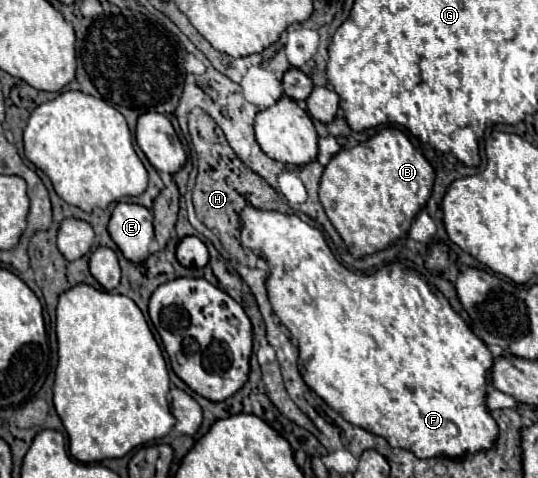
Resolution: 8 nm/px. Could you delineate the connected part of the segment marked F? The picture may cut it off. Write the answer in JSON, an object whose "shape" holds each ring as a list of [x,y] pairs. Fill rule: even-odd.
{"shape":[[[246,206],[242,210],[242,214],[240,214],[240,224],[242,224],[242,232],[240,232],[242,246],[246,246],[246,248],[260,246],[262,258],[270,266],[268,280],[266,280],[268,300],[272,304],[274,314],[280,318],[280,324],[284,324],[290,330],[292,338],[298,344],[298,352],[300,352],[300,356],[298,356],[298,370],[300,370],[304,382],[330,408],[340,412],[342,418],[346,418],[350,424],[362,426],[364,430],[386,438],[392,448],[406,448],[406,450],[410,450],[418,458],[436,458],[436,456],[460,458],[460,456],[464,456],[468,452],[476,454],[480,450],[492,448],[492,444],[496,442],[496,436],[498,436],[498,426],[492,420],[492,416],[488,414],[488,408],[486,408],[484,400],[486,400],[486,376],[488,376],[492,364],[494,364],[494,358],[488,352],[486,344],[480,338],[476,338],[472,334],[472,330],[466,326],[466,322],[452,310],[450,302],[444,298],[444,294],[440,290],[430,286],[416,270],[398,262],[386,263],[378,272],[374,272],[370,276],[356,274],[356,272],[344,268],[334,258],[334,254],[332,254],[324,234],[318,228],[302,222],[296,214],[282,214],[282,212],[274,212],[274,210],[258,210],[254,206]]]}

